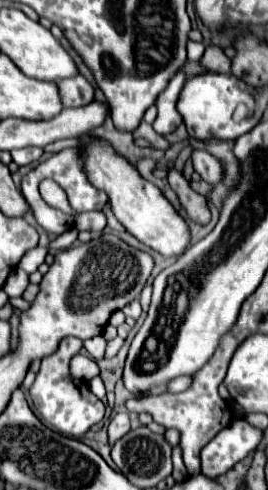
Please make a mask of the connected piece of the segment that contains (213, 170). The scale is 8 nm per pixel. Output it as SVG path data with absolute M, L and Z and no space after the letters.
M193 149L191 153L191 161L193 161L193 169L201 175L203 181L207 183L217 183L223 175L223 169L221 169L221 163L209 155L207 151L203 149Z

